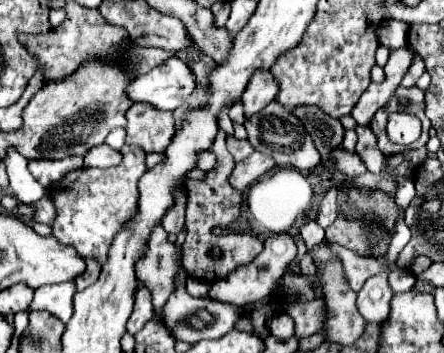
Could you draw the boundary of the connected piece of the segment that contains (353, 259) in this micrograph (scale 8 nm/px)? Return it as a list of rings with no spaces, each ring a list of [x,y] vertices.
[[[333,244],[333,250],[339,254],[341,262],[343,262],[343,268],[345,268],[345,274],[349,276],[349,282],[351,282],[351,288],[355,292],[361,290],[361,286],[365,284],[367,278],[375,276],[381,272],[381,268],[385,266],[385,260],[363,260],[359,254],[343,248],[343,246],[337,246]]]

